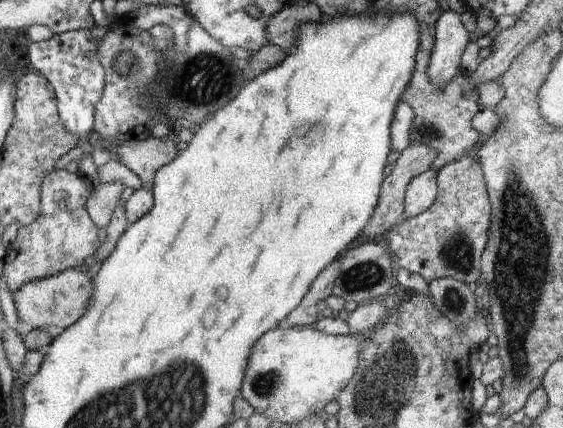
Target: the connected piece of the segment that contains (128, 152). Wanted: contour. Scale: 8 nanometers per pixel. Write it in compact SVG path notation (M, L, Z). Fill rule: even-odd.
M168 136L163 138L131 139L115 143L105 149L115 161L131 169L142 181L142 187L150 192L154 186L154 175L178 156L176 144Z

